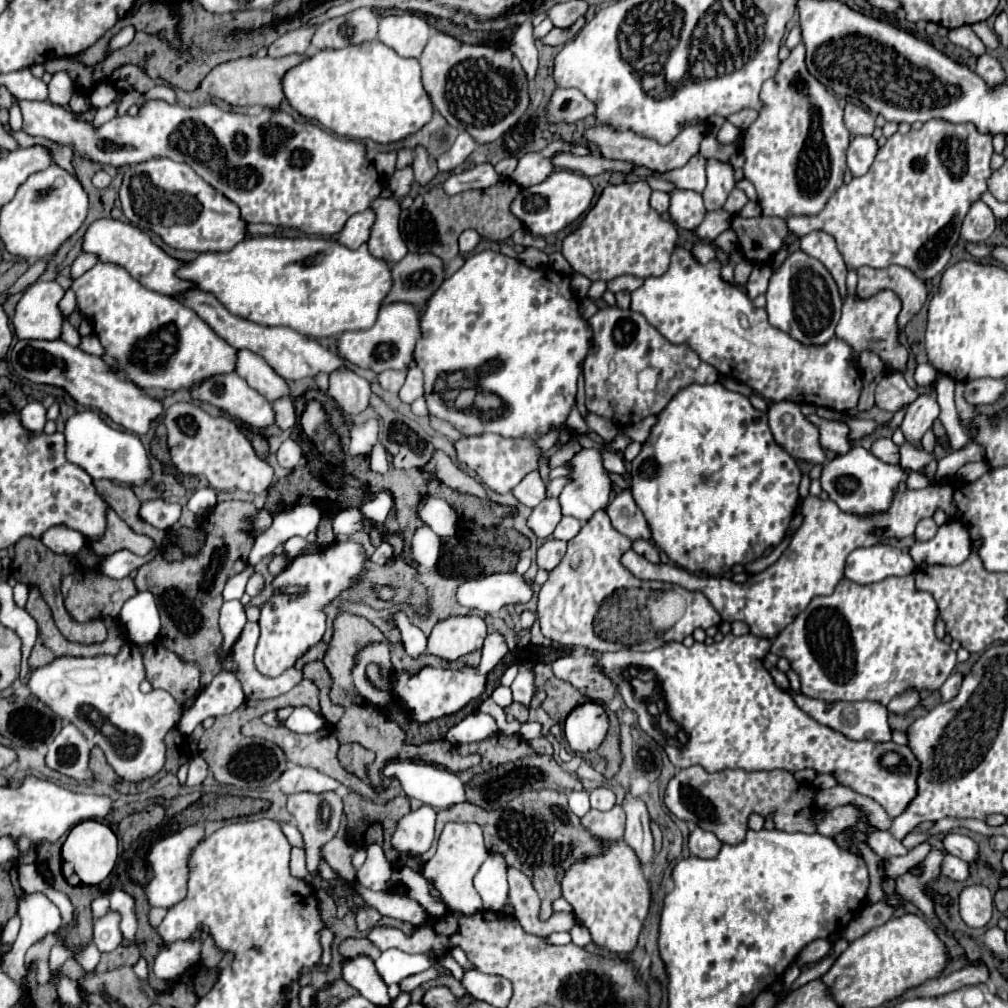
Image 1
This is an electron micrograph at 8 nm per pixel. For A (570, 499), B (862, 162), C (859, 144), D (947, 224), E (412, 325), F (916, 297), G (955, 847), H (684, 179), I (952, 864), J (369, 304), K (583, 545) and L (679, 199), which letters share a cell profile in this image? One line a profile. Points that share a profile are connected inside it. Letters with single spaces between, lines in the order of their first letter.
A
B C
D
E
F
G
H
I
J
K
L

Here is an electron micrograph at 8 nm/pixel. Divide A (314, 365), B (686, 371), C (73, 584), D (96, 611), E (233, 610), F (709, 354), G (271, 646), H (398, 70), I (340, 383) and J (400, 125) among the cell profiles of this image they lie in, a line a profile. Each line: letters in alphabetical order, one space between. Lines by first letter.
A
B
C D
E
F
G
H J
I

